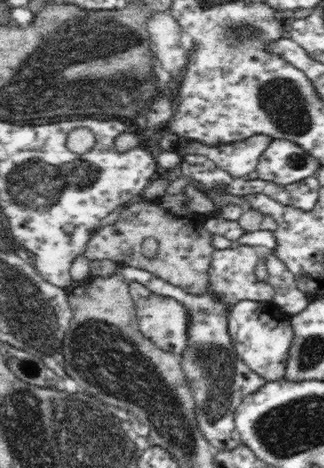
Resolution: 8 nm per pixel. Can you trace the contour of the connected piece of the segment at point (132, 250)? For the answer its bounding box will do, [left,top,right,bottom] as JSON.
[83,190,217,295]

